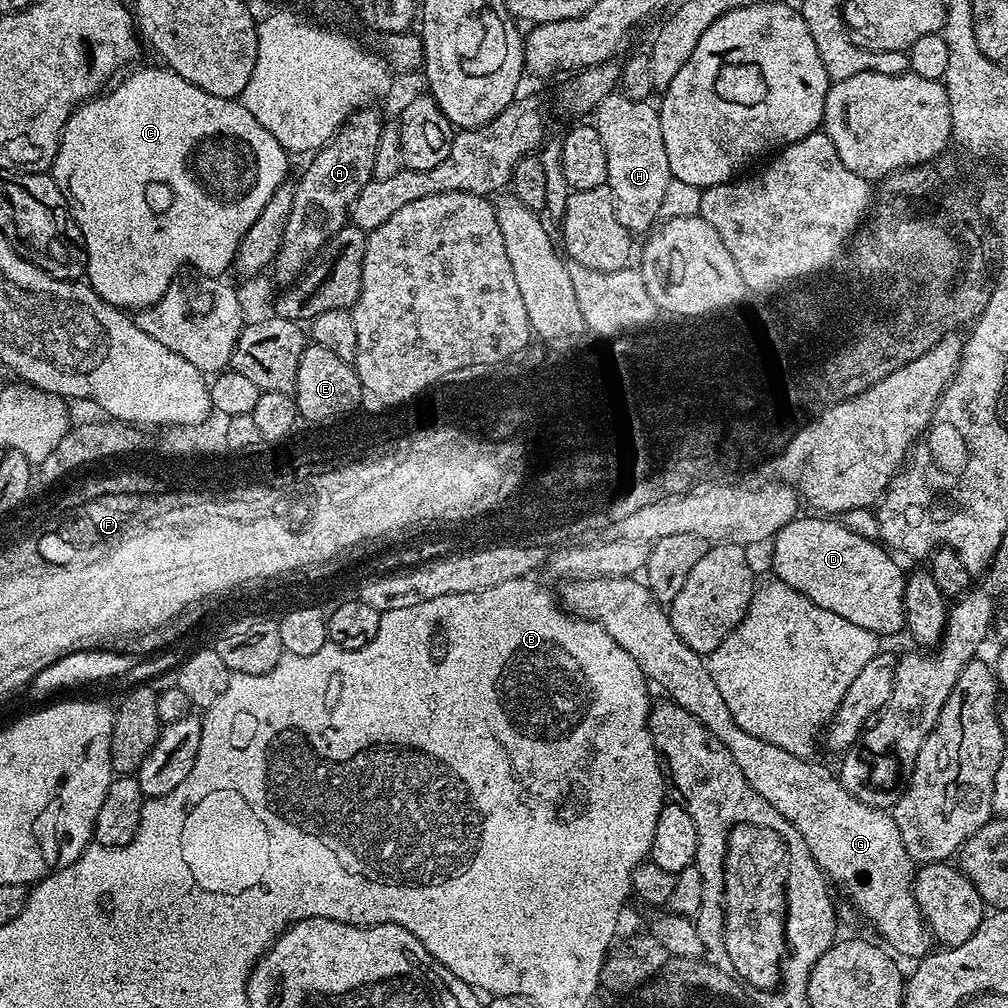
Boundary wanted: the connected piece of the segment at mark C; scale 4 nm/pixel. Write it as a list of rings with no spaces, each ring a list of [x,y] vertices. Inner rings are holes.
[[[159,67],[140,68],[137,72],[130,73],[117,88],[109,87],[103,94],[85,100],[66,122],[50,169],[52,179],[64,196],[64,201],[68,203],[72,217],[76,219],[82,237],[82,247],[88,255],[87,283],[92,285],[92,289],[106,303],[113,304],[121,310],[149,308],[154,302],[158,302],[158,298],[162,298],[170,282],[177,279],[181,271],[179,268],[183,264],[189,264],[192,267],[189,269],[206,276],[220,276],[227,268],[231,269],[246,230],[254,226],[254,218],[262,214],[262,206],[270,202],[274,190],[278,190],[278,186],[289,179],[289,153],[285,152],[278,138],[274,138],[274,134],[270,134],[270,130],[266,130],[266,126],[262,126],[262,122],[258,122],[258,118],[254,118],[254,114],[250,114],[250,110],[244,108],[239,99],[227,100],[214,94],[206,94],[198,86],[188,84],[186,78],[182,78],[171,68]]]

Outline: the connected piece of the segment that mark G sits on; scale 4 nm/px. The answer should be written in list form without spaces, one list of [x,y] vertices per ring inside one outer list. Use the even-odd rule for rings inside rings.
[[[591,576],[559,586],[559,599],[571,615],[594,622],[610,634],[638,662],[645,681],[656,683],[671,703],[694,714],[730,750],[746,782],[802,834],[825,877],[833,885],[840,884],[849,902],[876,927],[883,943],[897,957],[927,956],[934,941],[912,893],[914,861],[906,854],[906,846],[902,846],[902,834],[898,834],[891,811],[872,808],[854,798],[842,786],[839,775],[824,764],[815,764],[815,759],[795,756],[762,738],[754,738],[754,734],[746,734],[734,722],[722,694],[718,694],[705,657],[678,638],[665,605],[652,595],[647,583],[630,576]]]

